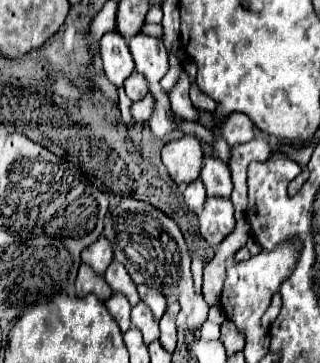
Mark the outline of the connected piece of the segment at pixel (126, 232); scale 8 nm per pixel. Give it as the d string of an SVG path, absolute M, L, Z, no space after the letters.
M124 197L112 211L112 225L106 227L104 237L110 239L114 259L126 267L134 283L144 283L154 289L164 287L162 293L166 297L174 297L180 303L182 313L186 315L186 325L192 333L206 321L210 307L206 305L202 295L194 293L188 245L184 241L180 227L170 215L140 199Z

